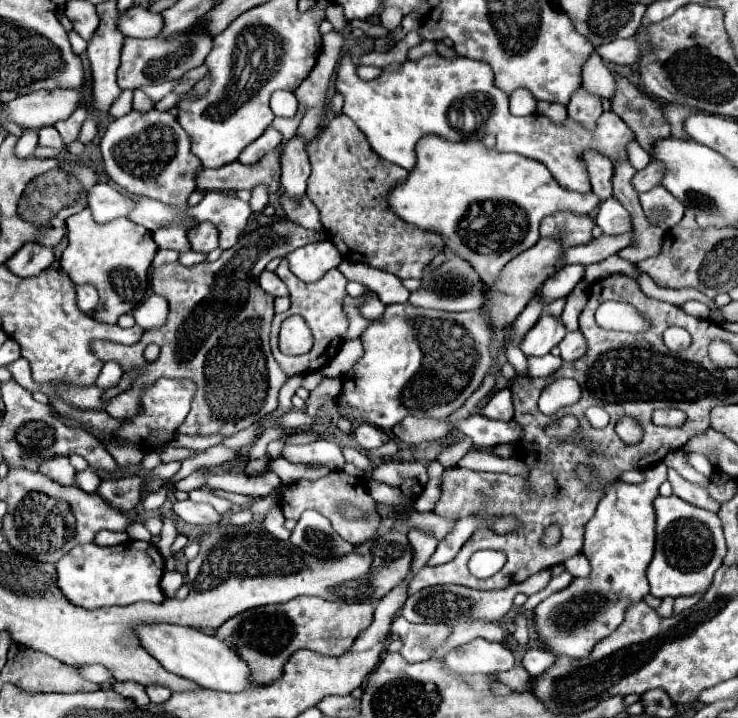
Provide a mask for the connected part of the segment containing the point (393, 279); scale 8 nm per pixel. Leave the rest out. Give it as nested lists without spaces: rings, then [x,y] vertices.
[[[348,264],[346,278],[366,284],[368,290],[376,292],[384,304],[406,302],[410,296],[410,290],[404,288],[404,284],[398,276],[372,268],[372,266],[366,266],[366,264]]]

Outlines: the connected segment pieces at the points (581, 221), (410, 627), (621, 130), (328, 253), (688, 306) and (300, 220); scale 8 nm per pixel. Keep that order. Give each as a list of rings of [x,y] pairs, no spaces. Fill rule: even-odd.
[[[558,212],[556,216],[548,216],[542,220],[540,234],[546,238],[558,240],[562,246],[578,246],[578,244],[586,244],[592,238],[592,226],[594,226],[594,220],[590,216],[576,216],[570,212]]]
[[[396,616],[392,620],[390,632],[400,636],[400,654],[408,662],[422,662],[432,658],[432,652],[444,644],[452,628],[446,624],[412,624],[404,616]]]
[[[602,112],[596,122],[596,152],[608,156],[610,160],[628,158],[626,146],[634,140],[634,132],[622,122],[614,112]]]
[[[312,242],[308,246],[296,248],[294,252],[290,252],[286,256],[290,270],[304,282],[312,282],[312,280],[320,280],[320,276],[324,276],[324,272],[336,268],[344,258],[340,256],[338,248],[330,242]]]
[[[696,300],[686,302],[686,304],[684,304],[684,310],[686,310],[688,314],[696,316],[696,318],[708,318],[708,314],[710,314],[708,306],[706,306],[706,304],[702,304],[702,302],[696,302]]]
[[[282,194],[282,206],[286,210],[288,220],[292,220],[292,222],[308,228],[308,230],[316,230],[316,232],[322,230],[320,212],[314,208],[314,204],[306,196],[304,196],[304,204],[300,204],[300,208],[292,208],[292,204],[288,204],[288,196]]]

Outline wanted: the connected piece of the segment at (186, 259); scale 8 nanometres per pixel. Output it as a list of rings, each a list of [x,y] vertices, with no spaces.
[[[182,252],[180,254],[180,264],[184,266],[194,266],[194,264],[200,264],[206,260],[206,254],[200,254],[200,252]]]

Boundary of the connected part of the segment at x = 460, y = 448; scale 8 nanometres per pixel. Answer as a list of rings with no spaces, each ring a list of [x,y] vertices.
[[[464,436],[460,441],[448,446],[437,457],[444,468],[457,465],[458,461],[469,451],[472,446],[471,438]]]

